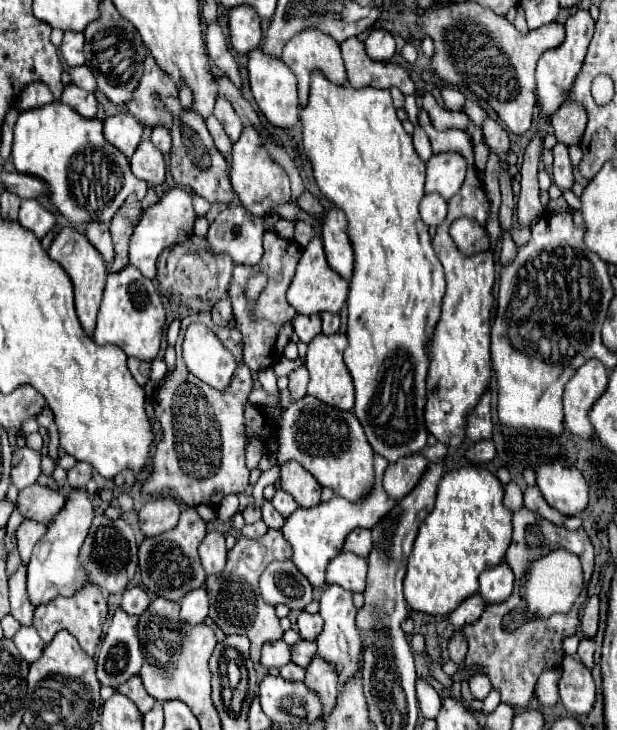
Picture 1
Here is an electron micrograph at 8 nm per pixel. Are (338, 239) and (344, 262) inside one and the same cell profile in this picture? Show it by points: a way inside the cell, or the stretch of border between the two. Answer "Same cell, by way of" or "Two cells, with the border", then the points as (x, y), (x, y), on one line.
Same cell, by way of (346, 249)

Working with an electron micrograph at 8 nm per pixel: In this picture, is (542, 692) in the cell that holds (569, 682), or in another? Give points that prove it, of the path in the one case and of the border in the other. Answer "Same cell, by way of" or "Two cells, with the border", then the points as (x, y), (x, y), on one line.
Two cells, with the border (559, 702), (559, 691), (557, 684), (561, 676), (560, 667)

